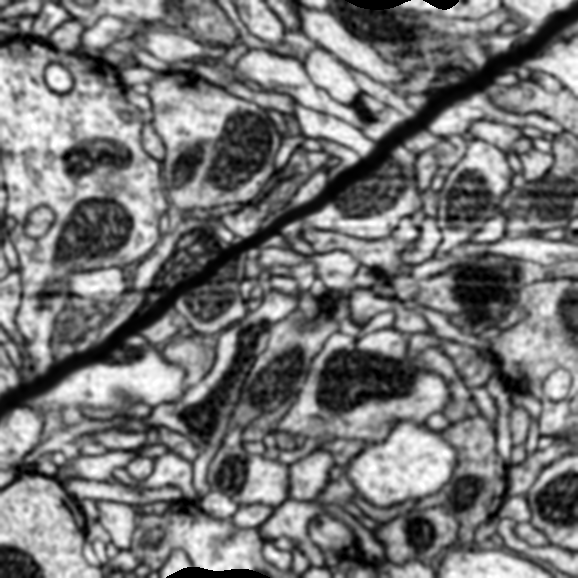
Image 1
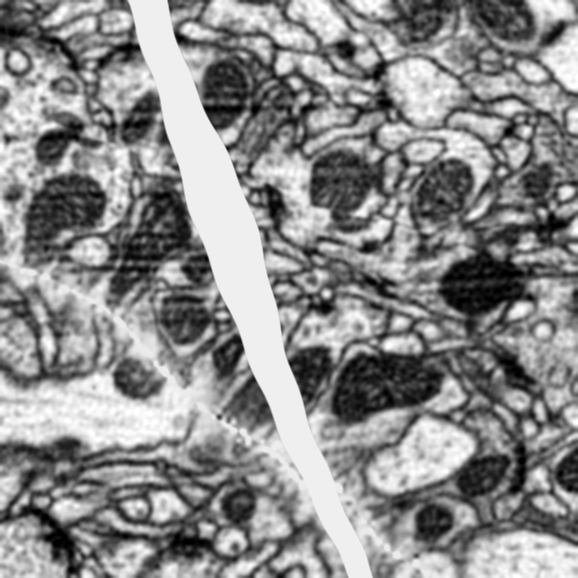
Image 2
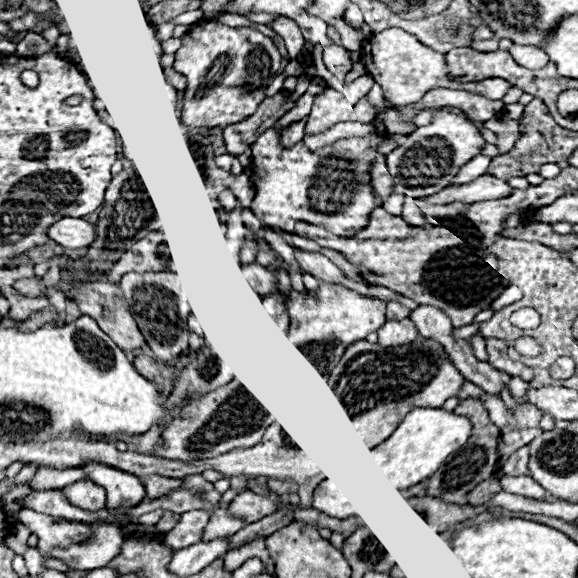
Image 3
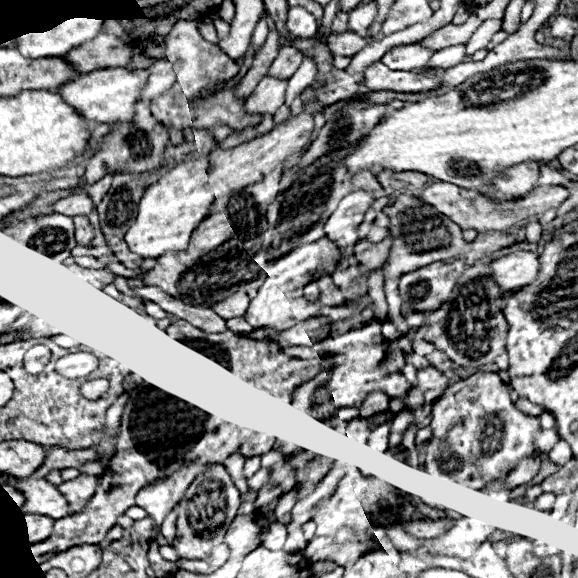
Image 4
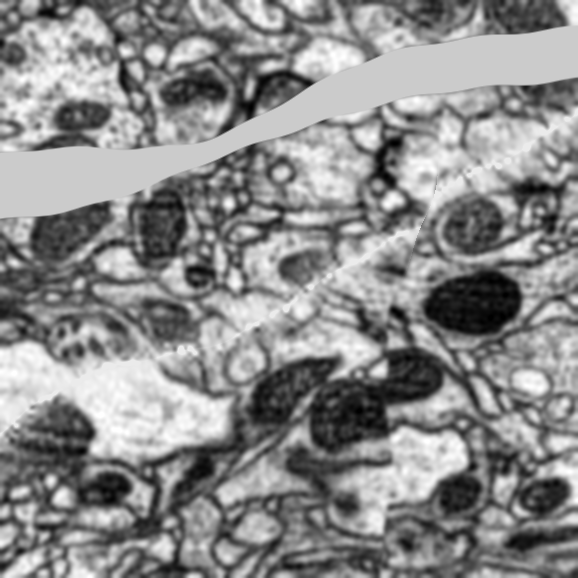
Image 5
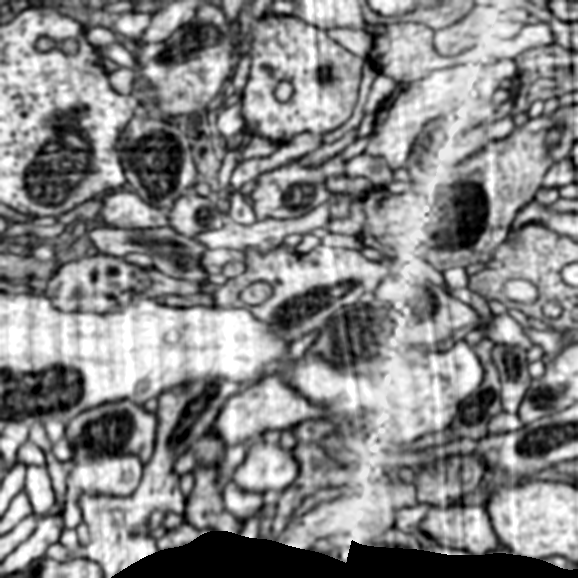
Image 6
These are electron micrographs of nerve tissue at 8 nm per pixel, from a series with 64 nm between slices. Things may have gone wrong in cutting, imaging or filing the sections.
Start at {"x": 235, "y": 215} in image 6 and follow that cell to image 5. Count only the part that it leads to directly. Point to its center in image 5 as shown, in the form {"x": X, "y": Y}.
{"x": 235, "y": 281}

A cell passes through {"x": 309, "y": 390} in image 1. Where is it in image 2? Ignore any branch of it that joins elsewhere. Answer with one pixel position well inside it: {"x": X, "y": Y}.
{"x": 370, "y": 399}

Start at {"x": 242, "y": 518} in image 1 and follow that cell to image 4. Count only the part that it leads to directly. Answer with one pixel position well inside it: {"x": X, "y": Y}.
{"x": 299, "y": 22}

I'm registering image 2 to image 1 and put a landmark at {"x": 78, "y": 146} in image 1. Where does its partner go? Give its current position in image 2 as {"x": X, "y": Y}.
{"x": 54, "y": 131}

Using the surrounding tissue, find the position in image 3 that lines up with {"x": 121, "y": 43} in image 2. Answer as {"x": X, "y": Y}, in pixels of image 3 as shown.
{"x": 200, "y": 8}

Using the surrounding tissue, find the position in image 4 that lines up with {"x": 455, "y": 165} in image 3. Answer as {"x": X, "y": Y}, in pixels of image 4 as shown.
{"x": 185, "y": 514}

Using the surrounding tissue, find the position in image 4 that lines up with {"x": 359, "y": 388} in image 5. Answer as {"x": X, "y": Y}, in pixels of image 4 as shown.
{"x": 244, "y": 281}

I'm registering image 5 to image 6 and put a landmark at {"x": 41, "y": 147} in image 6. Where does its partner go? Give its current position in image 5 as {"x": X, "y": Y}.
{"x": 53, "y": 138}

